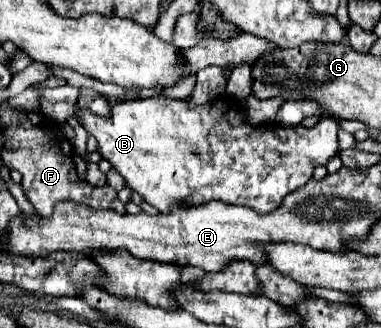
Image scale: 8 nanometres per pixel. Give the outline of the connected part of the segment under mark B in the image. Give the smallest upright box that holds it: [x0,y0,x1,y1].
[77,67,339,213]

